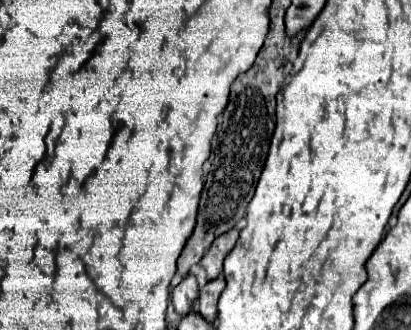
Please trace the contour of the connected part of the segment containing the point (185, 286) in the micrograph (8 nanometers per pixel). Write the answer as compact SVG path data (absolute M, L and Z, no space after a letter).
M187 274L187 278L183 278L175 290L171 292L171 302L175 306L175 310L179 314L187 314L193 310L193 300L199 296L199 288L197 288L197 280L193 274Z

